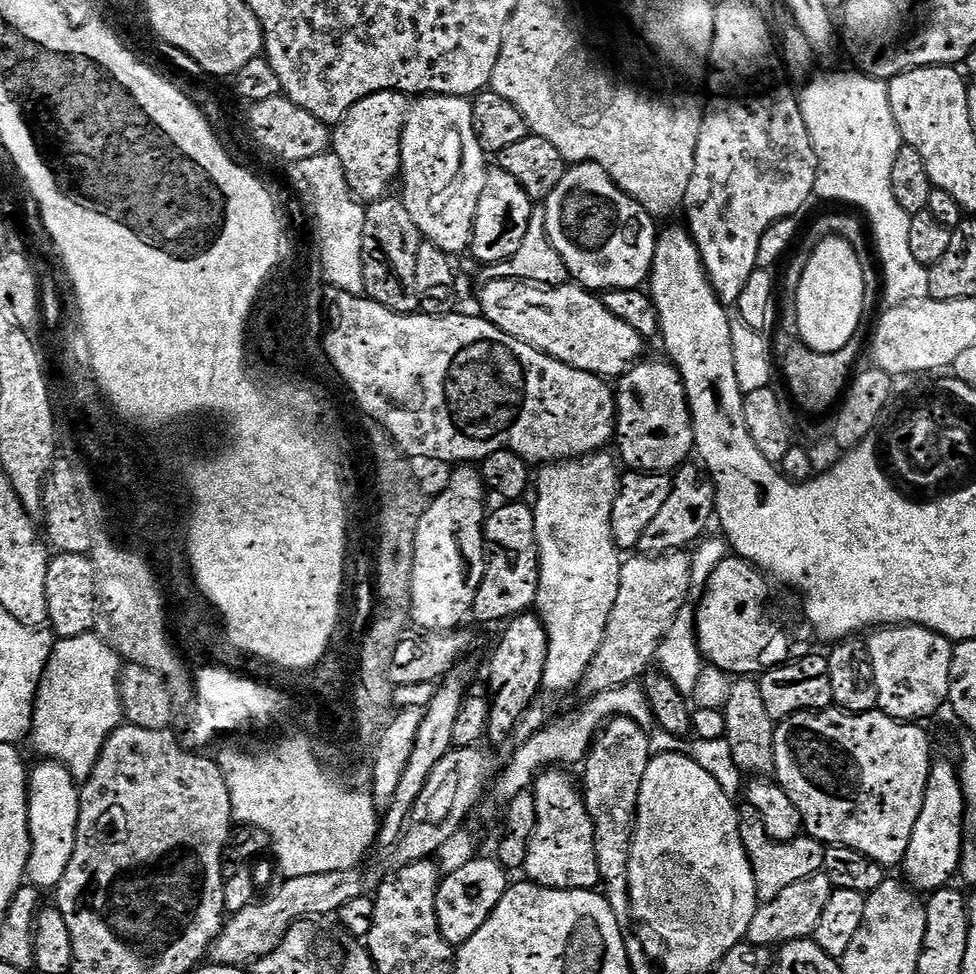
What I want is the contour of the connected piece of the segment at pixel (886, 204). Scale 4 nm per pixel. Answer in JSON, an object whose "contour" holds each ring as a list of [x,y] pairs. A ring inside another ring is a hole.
{"contour":[[[859,70],[851,71],[809,79],[809,84],[798,94],[800,113],[816,156],[815,195],[853,204],[868,215],[884,263],[884,292],[893,305],[908,304],[928,296],[929,269],[923,268],[910,251],[912,217],[894,202],[894,190],[890,186],[894,158],[898,158],[902,147],[900,131],[894,122],[894,110],[890,110],[888,84],[873,80]],[[828,152],[833,156],[829,164]]]}

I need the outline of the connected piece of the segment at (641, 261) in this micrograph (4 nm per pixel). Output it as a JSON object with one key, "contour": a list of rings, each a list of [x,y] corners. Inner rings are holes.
{"contour":[[[577,164],[569,167],[560,177],[560,181],[554,186],[554,190],[550,190],[550,194],[544,197],[542,201],[542,215],[544,218],[544,229],[548,235],[548,241],[550,246],[554,246],[554,250],[558,252],[569,277],[575,283],[579,284],[581,288],[587,288],[596,294],[604,294],[609,290],[617,289],[639,289],[641,285],[647,281],[652,270],[652,259],[654,258],[654,250],[656,249],[656,238],[658,235],[658,228],[655,228],[653,217],[649,216],[644,209],[639,208],[633,200],[627,194],[620,191],[608,176],[605,175],[600,168],[597,168],[595,164]]]}

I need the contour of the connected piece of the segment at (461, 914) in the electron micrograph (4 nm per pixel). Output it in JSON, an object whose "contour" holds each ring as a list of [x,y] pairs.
{"contour":[[[475,858],[467,862],[466,866],[460,867],[454,874],[441,879],[436,891],[434,910],[438,920],[438,930],[447,944],[459,946],[474,938],[482,922],[490,918],[494,906],[502,902],[506,890],[510,887],[508,876],[509,873],[495,859]]]}

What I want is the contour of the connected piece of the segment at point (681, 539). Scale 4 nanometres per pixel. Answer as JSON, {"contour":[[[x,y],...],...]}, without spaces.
{"contour":[[[688,462],[675,469],[670,498],[666,498],[661,512],[650,521],[650,526],[646,526],[642,533],[639,551],[643,555],[663,556],[665,552],[687,549],[707,533],[704,531],[707,530],[708,523],[713,523],[716,514],[716,489],[713,488],[711,479],[695,463],[693,464]]]}

